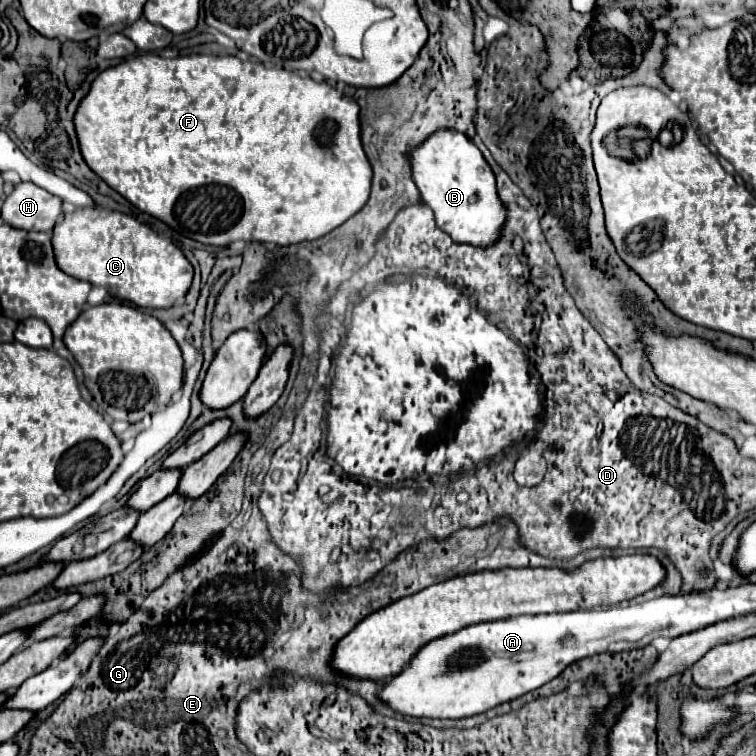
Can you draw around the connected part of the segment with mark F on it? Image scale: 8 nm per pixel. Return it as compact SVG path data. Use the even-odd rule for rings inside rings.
M209 26L202 33L210 34L214 37L214 41L183 50L178 50L176 45L170 45L164 49L153 51L155 54L151 54L151 52L137 54L129 60L123 60L117 66L103 70L91 82L87 96L83 96L81 104L77 106L75 118L73 118L75 132L79 138L79 148L81 148L83 160L89 164L89 168L99 178L103 178L113 190L117 190L123 198L127 198L133 206L137 206L141 212L165 222L173 230L177 228L175 232L179 232L187 238L193 238L201 244L211 244L211 246L227 246L235 240L273 242L279 246L297 244L297 242L305 242L305 240L317 240L317 238L325 236L327 232L335 230L337 226L341 226L353 214L357 214L357 210L361 210L361 206L365 206L365 202L369 198L369 188L371 188L371 164L369 164L369 160L363 152L363 146L361 146L357 102L345 94L339 94L333 86L327 84L325 78L320 74L313 75L315 72L291 70L291 68L285 70L285 68L277 68L277 66L267 67L257 58L239 50L235 41L231 40L229 36L212 30Z

